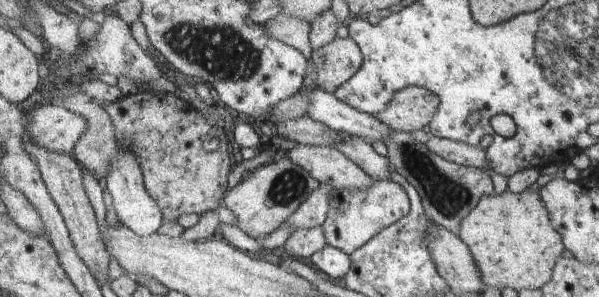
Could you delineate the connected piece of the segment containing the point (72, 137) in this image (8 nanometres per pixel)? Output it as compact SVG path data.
M62 103L46 104L29 112L30 139L38 147L72 155L76 143L88 129L86 117L69 111Z

